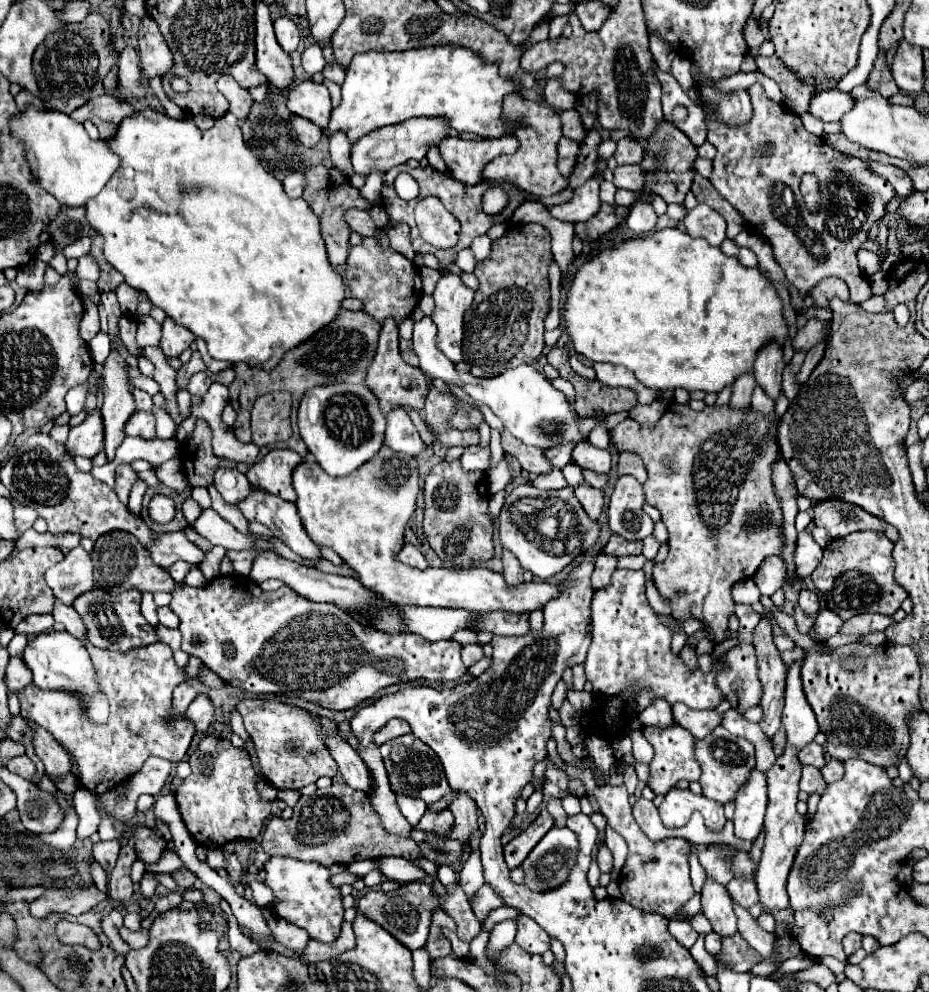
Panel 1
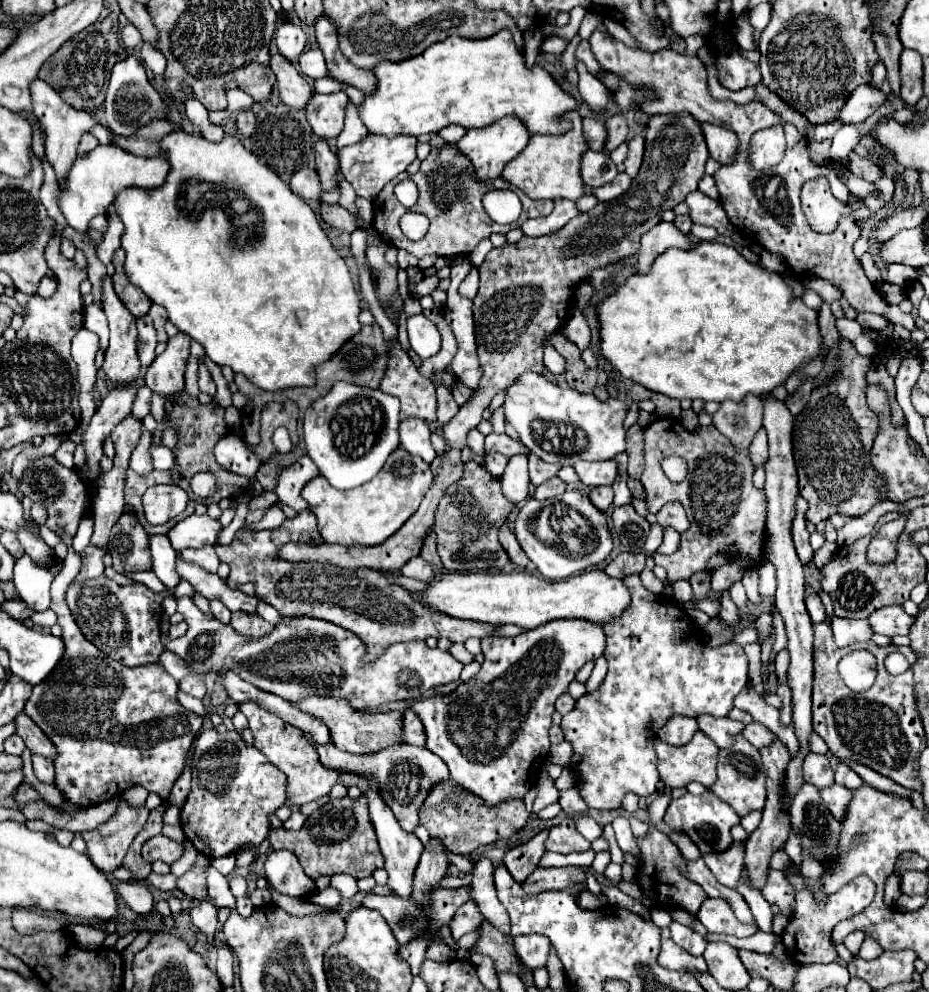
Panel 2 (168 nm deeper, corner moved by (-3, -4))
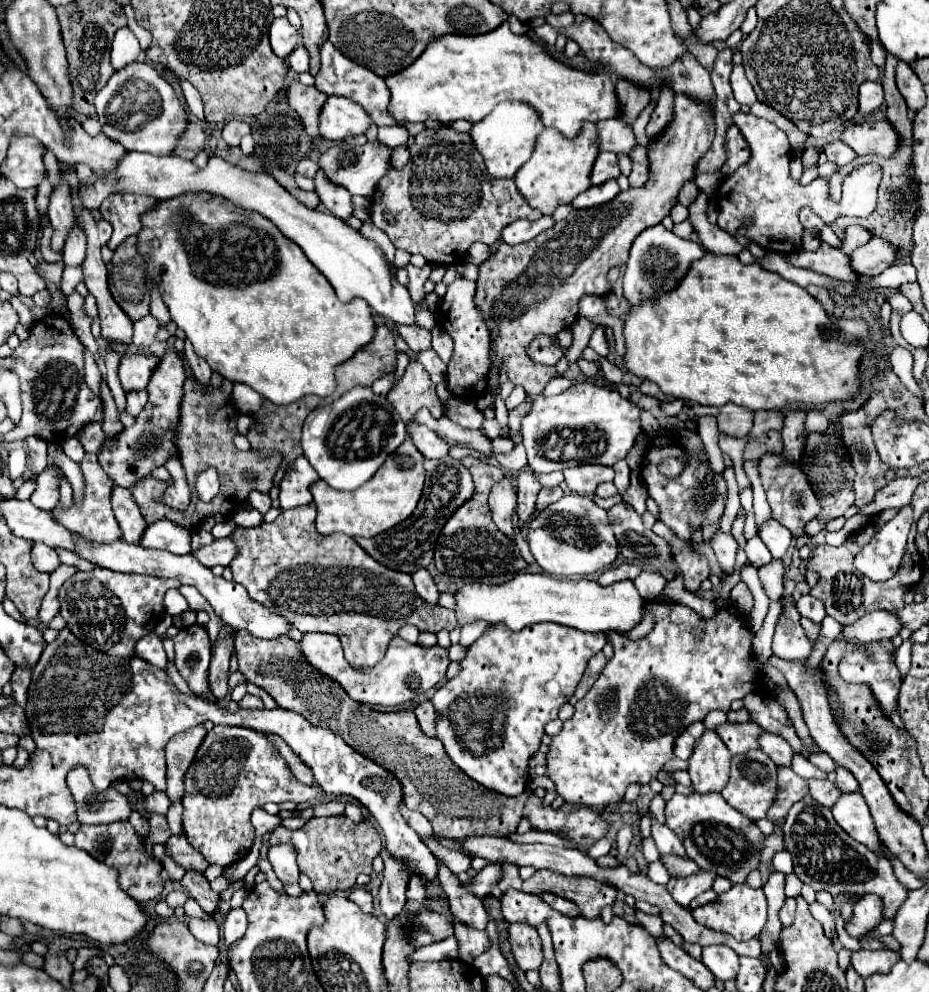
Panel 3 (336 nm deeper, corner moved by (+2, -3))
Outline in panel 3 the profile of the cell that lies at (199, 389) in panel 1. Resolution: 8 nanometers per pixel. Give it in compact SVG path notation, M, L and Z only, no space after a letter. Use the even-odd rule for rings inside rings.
M186 341L186 359L188 359L188 365L190 365L190 369L192 369L192 375L194 375L200 383L208 385L208 383L210 383L210 377L212 377L212 369L208 367L208 363L206 363L204 359L200 359L200 357L194 353L190 341Z

